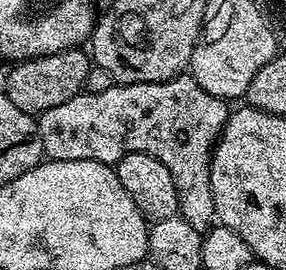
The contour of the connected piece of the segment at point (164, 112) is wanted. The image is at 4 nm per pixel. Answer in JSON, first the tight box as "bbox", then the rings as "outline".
{"bbox":[38,75,230,235],"outline":[[[181,75],[172,81],[133,85],[114,83],[106,91],[79,93],[67,103],[50,107],[50,111],[39,114],[38,124],[44,155],[50,161],[97,161],[114,167],[131,153],[154,155],[154,159],[158,159],[158,163],[162,163],[166,171],[174,175],[174,187],[180,200],[179,216],[184,217],[190,227],[203,235],[217,220],[210,187],[210,167],[212,153],[216,150],[216,142],[220,140],[220,132],[228,122],[229,112],[230,105],[225,98],[210,95],[210,91],[202,91],[191,75]]]}

